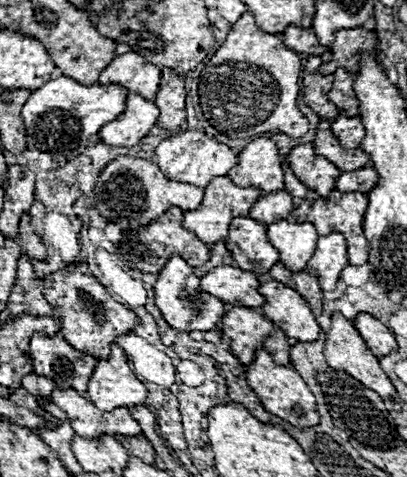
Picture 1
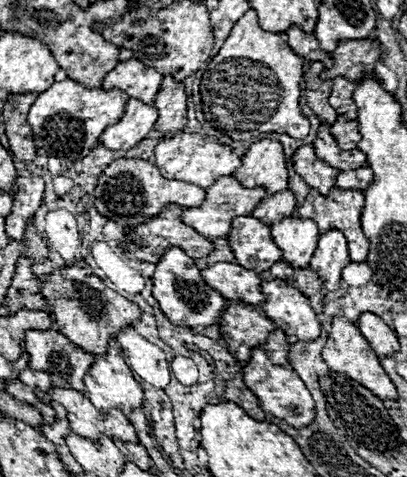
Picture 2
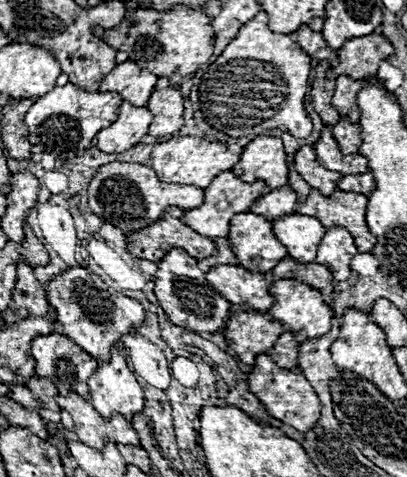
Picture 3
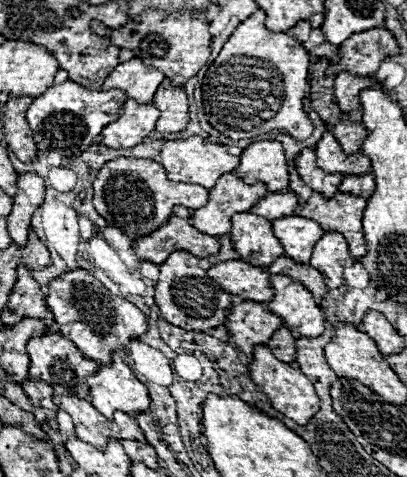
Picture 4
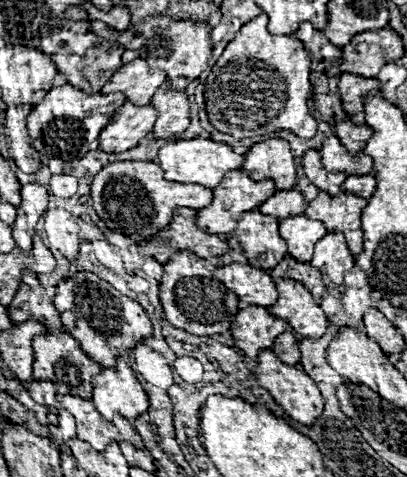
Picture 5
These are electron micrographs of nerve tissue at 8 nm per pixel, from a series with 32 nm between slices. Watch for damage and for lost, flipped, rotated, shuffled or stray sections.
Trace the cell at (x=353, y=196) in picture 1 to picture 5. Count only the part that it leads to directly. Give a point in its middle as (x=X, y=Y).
(x=344, y=213)

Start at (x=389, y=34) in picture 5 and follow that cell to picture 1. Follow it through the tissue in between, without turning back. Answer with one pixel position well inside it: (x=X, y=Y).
(x=349, y=43)

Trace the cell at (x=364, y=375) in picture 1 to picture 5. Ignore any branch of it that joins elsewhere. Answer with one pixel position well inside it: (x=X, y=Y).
(x=354, y=356)

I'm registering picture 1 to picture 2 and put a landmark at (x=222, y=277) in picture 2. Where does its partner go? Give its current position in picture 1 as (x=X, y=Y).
(x=222, y=282)

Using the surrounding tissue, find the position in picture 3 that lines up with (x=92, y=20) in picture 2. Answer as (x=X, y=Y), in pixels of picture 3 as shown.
(x=91, y=24)

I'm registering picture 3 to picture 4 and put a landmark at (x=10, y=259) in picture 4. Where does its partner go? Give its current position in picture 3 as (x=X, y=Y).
(x=9, y=259)

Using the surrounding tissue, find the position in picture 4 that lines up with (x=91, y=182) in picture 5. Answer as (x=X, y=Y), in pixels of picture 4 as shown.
(x=91, y=176)

